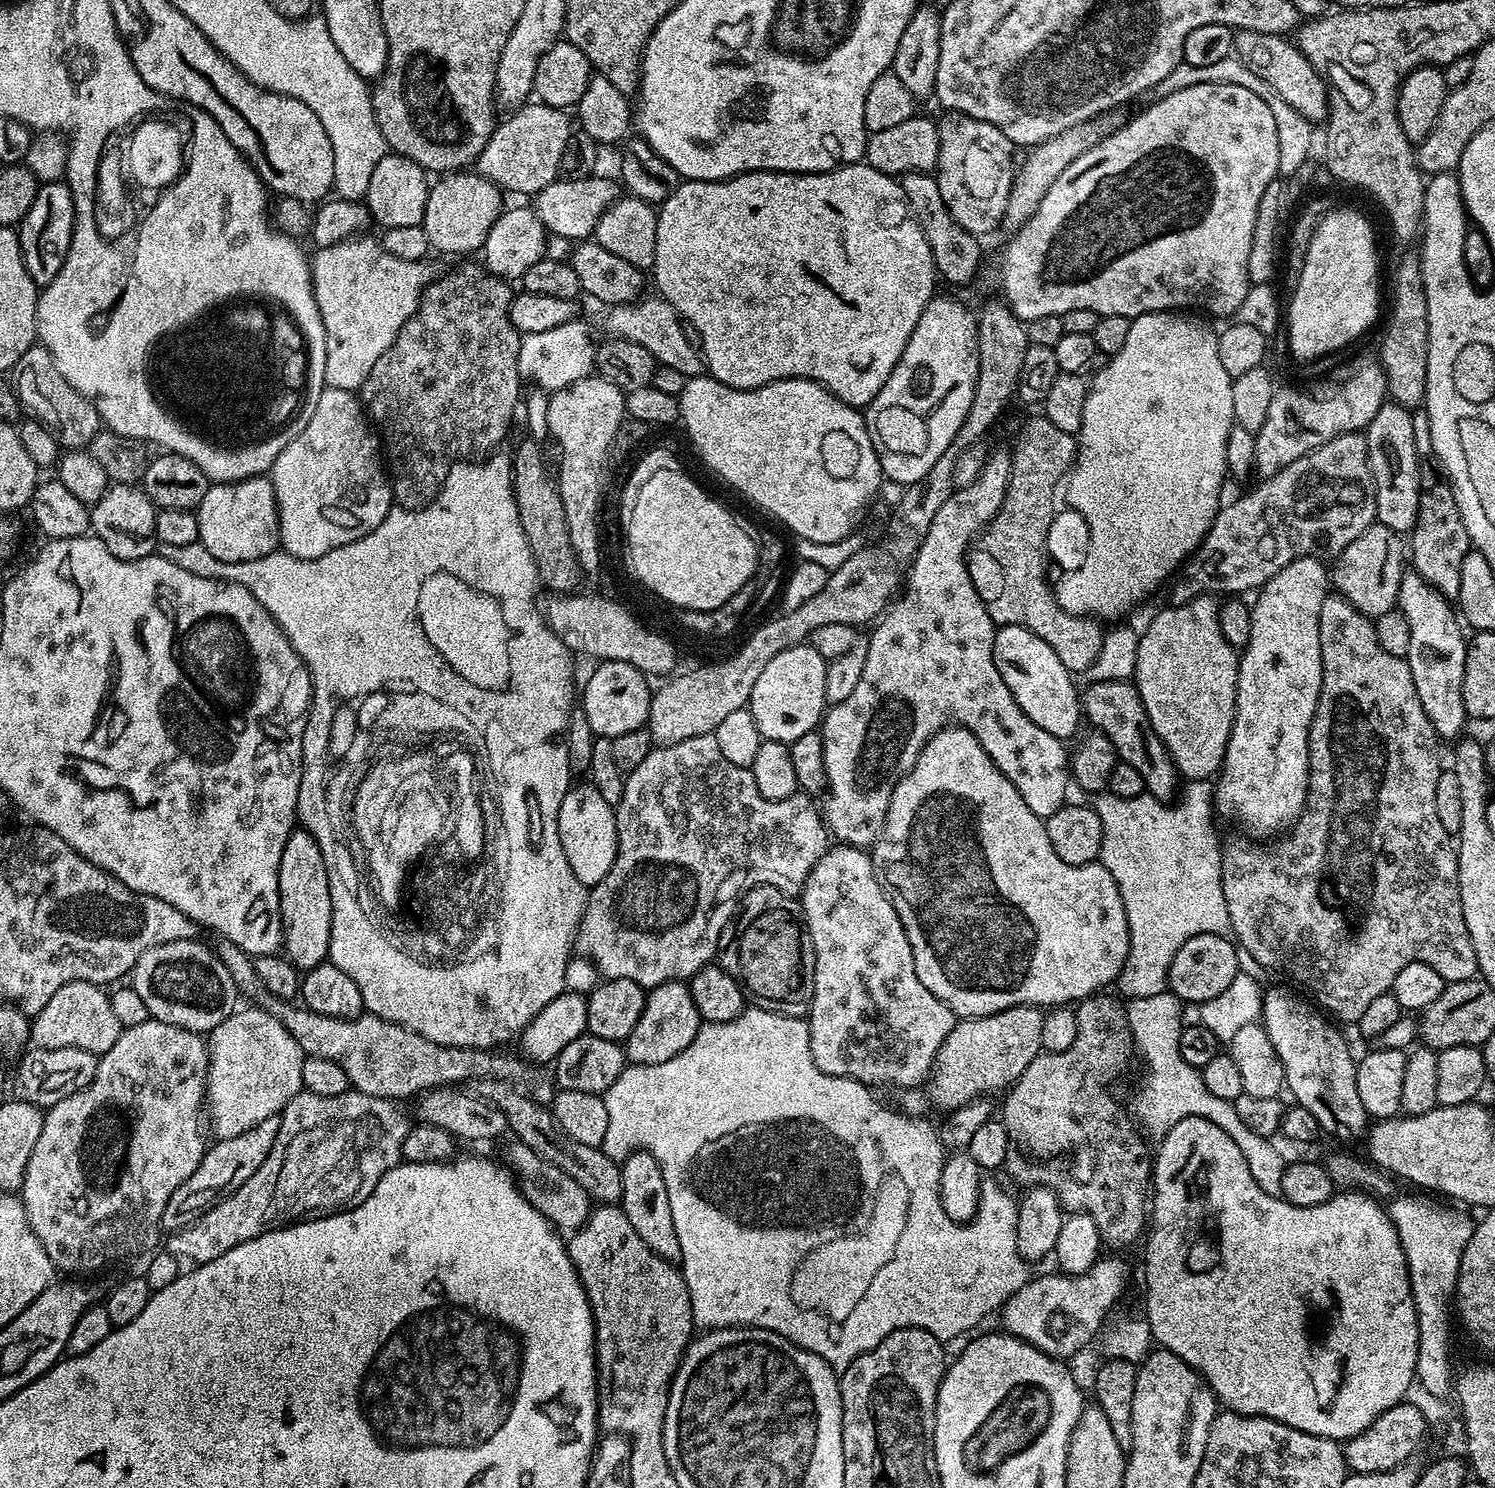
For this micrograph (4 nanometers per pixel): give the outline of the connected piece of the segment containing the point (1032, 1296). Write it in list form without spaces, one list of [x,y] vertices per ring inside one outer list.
[[[1108,1255],[1097,1260],[1094,1266],[1090,1266],[1090,1270],[1077,1276],[1033,1275],[1024,1283],[1022,1290],[1015,1292],[1004,1303],[1002,1317],[1007,1335],[1017,1336],[1019,1340],[1025,1340],[1030,1346],[1061,1362],[1067,1361],[1067,1356],[1078,1355],[1096,1335],[1101,1335],[1100,1327],[1108,1311],[1115,1306],[1116,1299],[1123,1294],[1128,1284],[1127,1262],[1119,1260],[1116,1257],[1119,1255]]]

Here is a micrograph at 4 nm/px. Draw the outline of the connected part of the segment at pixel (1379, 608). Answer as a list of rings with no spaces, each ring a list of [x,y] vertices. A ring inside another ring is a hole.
[[[1371,524],[1335,557],[1336,565],[1331,565],[1331,587],[1364,616],[1375,618],[1397,607],[1398,590],[1406,571],[1406,548],[1400,545],[1400,540],[1398,533],[1385,524]]]

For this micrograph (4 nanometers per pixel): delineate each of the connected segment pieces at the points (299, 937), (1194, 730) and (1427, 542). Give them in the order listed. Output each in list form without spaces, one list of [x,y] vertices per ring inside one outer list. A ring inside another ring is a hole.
[[[294,830],[286,838],[282,862],[278,870],[280,917],[284,927],[283,955],[297,970],[307,970],[328,960],[330,930],[332,929],[332,903],[330,878],[318,842],[305,830]]]
[[[1215,595],[1199,596],[1189,602],[1189,604],[1172,604],[1167,606],[1148,624],[1148,629],[1140,632],[1140,641],[1138,642],[1138,662],[1136,663],[1136,675],[1134,683],[1141,695],[1141,700],[1146,708],[1146,714],[1150,718],[1150,726],[1154,734],[1164,744],[1164,749],[1168,751],[1168,757],[1172,759],[1172,764],[1176,767],[1177,773],[1185,781],[1189,780],[1212,780],[1213,777],[1221,771],[1226,746],[1230,742],[1230,730],[1234,726],[1234,714],[1236,713],[1236,683],[1238,682],[1238,663],[1237,649],[1226,642],[1226,638],[1220,629],[1220,613],[1218,611],[1218,600]]]
[[[1427,411],[1412,412],[1414,422],[1414,446],[1420,459],[1420,493],[1418,494],[1418,518],[1412,527],[1410,539],[1410,564],[1427,584],[1434,586],[1444,597],[1455,598],[1458,594],[1459,574],[1462,572],[1462,558],[1470,550],[1466,526],[1454,498],[1454,490],[1446,479],[1430,438],[1430,418]]]

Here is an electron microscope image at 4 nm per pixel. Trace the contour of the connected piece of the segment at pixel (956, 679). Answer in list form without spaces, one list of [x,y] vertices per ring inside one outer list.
[[[989,451],[978,478],[974,478],[974,482],[970,482],[970,486],[956,488],[950,494],[950,498],[946,498],[946,502],[938,510],[938,514],[934,514],[934,522],[930,522],[926,534],[916,546],[916,554],[912,557],[910,567],[906,572],[908,593],[905,594],[904,600],[897,599],[879,617],[878,623],[871,629],[871,631],[873,630],[872,636],[867,637],[866,667],[862,669],[862,678],[858,681],[858,687],[854,689],[854,694],[850,694],[850,698],[845,698],[843,702],[831,705],[822,717],[818,731],[822,738],[822,750],[826,758],[826,778],[828,779],[826,795],[823,797],[825,800],[824,804],[822,803],[822,815],[829,833],[841,844],[850,844],[853,848],[867,849],[876,843],[880,831],[884,828],[890,798],[892,791],[896,788],[896,783],[912,769],[914,762],[918,762],[922,750],[930,742],[932,735],[939,732],[949,722],[970,730],[970,734],[974,734],[974,738],[978,738],[978,742],[982,742],[982,750],[986,750],[986,754],[990,754],[994,766],[998,766],[998,770],[1002,770],[1002,774],[1006,774],[1006,778],[1010,778],[1010,782],[1014,782],[1014,790],[1018,790],[1018,794],[1022,794],[1026,806],[1030,806],[1030,810],[1034,810],[1034,814],[1047,818],[1066,804],[1064,795],[1067,794],[1068,788],[1070,789],[1069,749],[1066,747],[1065,741],[1054,738],[1054,734],[1046,734],[1046,730],[1042,730],[1042,726],[1034,726],[1034,722],[1030,722],[1030,718],[1026,718],[1022,706],[1018,706],[1014,694],[1010,694],[1010,686],[1006,686],[1006,682],[1002,682],[1002,674],[998,674],[998,666],[994,666],[994,638],[996,637],[997,625],[993,624],[990,614],[986,614],[986,606],[982,602],[982,598],[978,598],[978,590],[974,590],[974,582],[970,582],[970,574],[968,573],[968,549],[971,548],[973,540],[992,521],[994,514],[998,514],[998,510],[1006,498],[1011,469],[1011,451]]]

